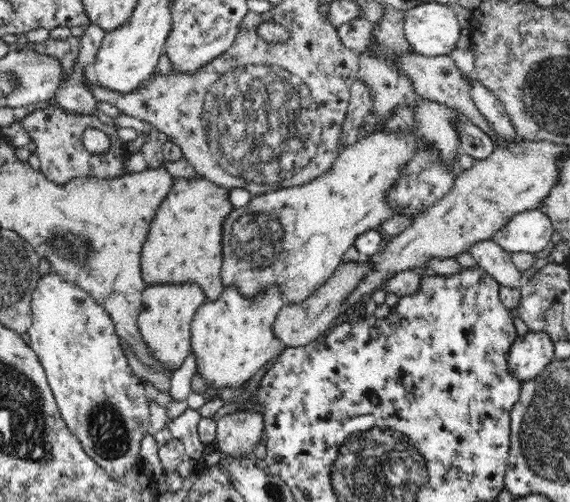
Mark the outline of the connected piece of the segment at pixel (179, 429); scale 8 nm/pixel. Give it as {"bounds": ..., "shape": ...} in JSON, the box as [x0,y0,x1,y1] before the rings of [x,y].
{"bounds":[167,408,205,459],"shape":[[[187,408],[180,417],[172,419],[172,423],[167,427],[169,433],[183,443],[187,458],[189,459],[200,458],[205,449],[198,437],[197,427],[199,418],[198,410]]]}

